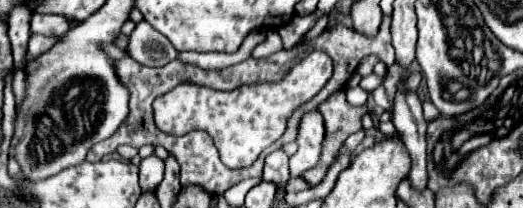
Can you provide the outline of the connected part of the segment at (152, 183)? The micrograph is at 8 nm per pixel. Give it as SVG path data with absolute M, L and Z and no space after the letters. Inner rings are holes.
M148 156L140 164L140 188L142 192L156 192L156 186L162 182L164 162L158 156Z

